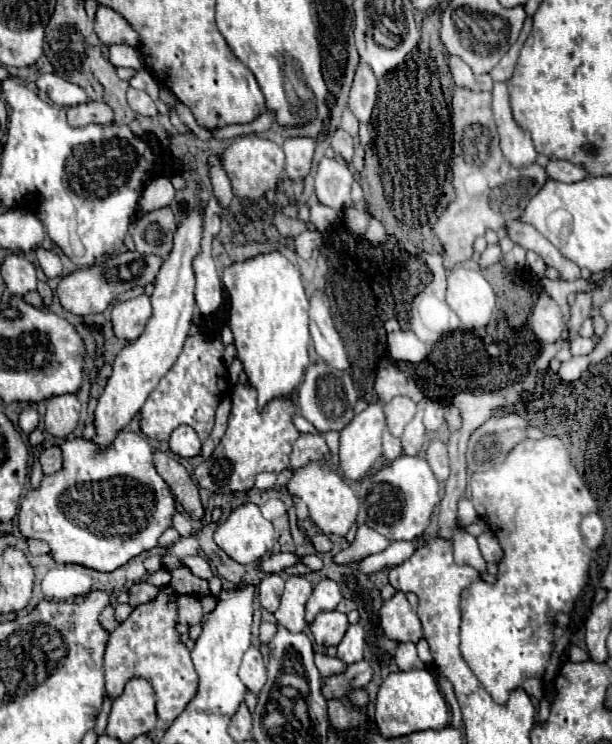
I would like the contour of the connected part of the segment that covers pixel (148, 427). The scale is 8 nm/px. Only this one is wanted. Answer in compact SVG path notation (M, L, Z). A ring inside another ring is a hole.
M189 336L185 340L183 352L173 364L173 368L161 378L159 386L151 392L145 406L141 408L141 430L145 436L155 438L159 442L169 440L171 432L181 426L189 424L201 440L209 436L213 430L215 408L221 402L221 390L217 384L217 376L227 372L223 364L223 344L221 340L207 340L205 336Z

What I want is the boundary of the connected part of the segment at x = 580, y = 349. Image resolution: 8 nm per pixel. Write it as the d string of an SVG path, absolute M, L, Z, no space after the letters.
M575 338L569 344L569 348L571 348L573 356L585 356L585 354L589 354L595 348L595 342L591 338Z

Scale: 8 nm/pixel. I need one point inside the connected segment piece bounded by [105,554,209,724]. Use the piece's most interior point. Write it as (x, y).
(146, 645)

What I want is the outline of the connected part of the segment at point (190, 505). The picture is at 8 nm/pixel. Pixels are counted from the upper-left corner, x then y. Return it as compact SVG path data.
M155 448L153 462L155 462L159 476L169 484L175 498L183 504L185 512L191 518L199 520L203 516L203 506L201 506L201 500L199 500L199 488L193 482L193 478L189 476L189 472L179 464L179 460L161 452L159 448Z

